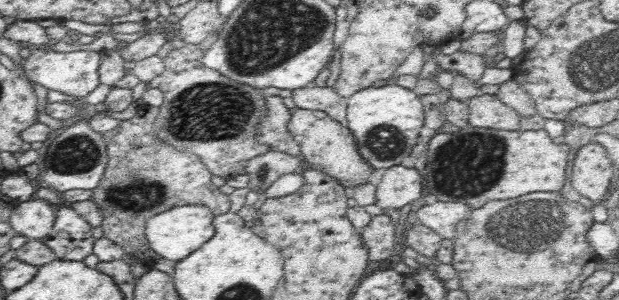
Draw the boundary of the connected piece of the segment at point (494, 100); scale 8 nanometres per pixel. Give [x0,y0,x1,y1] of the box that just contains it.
[467,94,520,131]

